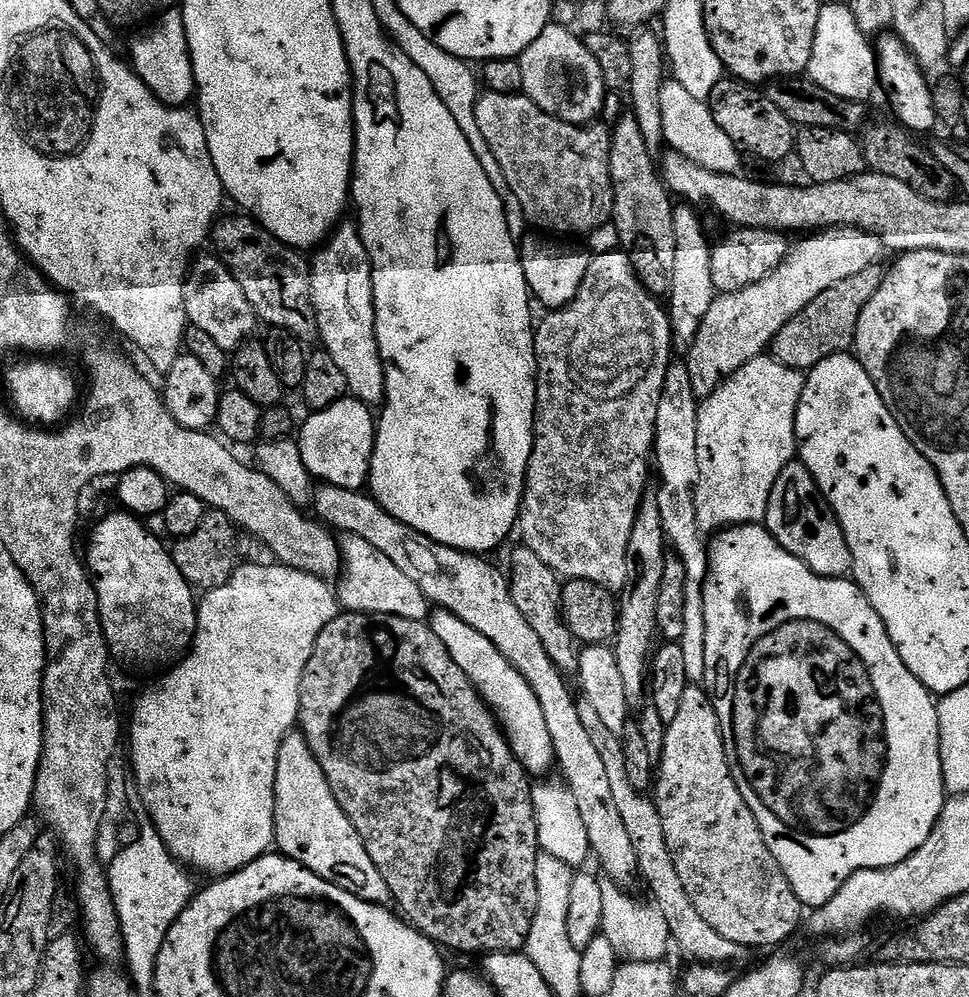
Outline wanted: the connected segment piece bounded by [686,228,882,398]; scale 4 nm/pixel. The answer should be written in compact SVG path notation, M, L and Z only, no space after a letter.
M826 228L815 234L808 234L801 244L793 243L789 247L784 261L775 268L766 278L754 282L737 292L726 292L715 297L712 305L702 318L701 328L693 340L692 347L686 352L686 363L690 370L690 386L694 388L697 398L703 398L714 394L718 386L724 380L729 380L746 362L750 362L755 356L765 355L766 349L774 339L803 308L810 306L822 290L830 290L837 282L843 282L845 278L851 278L866 266L877 263L881 258L882 245L878 237L872 232L864 232L861 228Z

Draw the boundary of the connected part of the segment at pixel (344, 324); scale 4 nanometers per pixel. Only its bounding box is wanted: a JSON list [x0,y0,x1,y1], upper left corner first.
[307,223,384,406]

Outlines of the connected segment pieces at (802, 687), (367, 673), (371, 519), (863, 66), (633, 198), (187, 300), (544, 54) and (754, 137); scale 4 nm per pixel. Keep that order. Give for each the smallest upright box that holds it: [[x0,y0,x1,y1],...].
[[704,523,946,909],[298,611,542,957],[310,483,637,886],[807,3,877,101],[610,114,674,298],[184,255,258,353],[518,23,606,126],[706,78,796,160]]

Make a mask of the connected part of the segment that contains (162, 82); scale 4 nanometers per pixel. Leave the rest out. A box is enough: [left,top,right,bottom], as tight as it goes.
[130,7,196,108]

